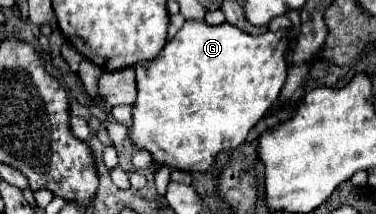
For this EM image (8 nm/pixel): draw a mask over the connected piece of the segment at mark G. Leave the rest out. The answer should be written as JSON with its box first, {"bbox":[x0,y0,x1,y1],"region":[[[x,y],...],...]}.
{"bbox":[132,19,286,171],"region":[[[188,19],[176,37],[164,45],[158,57],[134,65],[138,95],[132,103],[132,145],[138,151],[148,151],[156,169],[168,167],[170,171],[208,171],[218,153],[234,151],[246,141],[248,131],[278,99],[286,81],[286,47],[286,29],[254,37],[230,23],[208,25],[206,21]]]}

